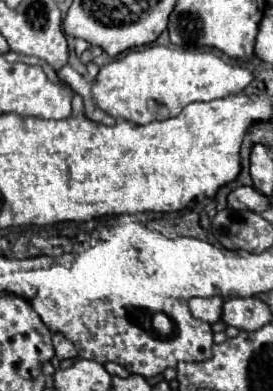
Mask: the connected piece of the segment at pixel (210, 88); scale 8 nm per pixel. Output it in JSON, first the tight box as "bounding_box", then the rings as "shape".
{"bounding_box":[93,46,255,124],"shape":[[[143,46],[125,52],[99,70],[93,98],[113,118],[135,124],[167,120],[191,102],[209,102],[243,92],[255,80],[253,72],[239,64],[223,62],[213,52],[195,52],[177,46]]]}

